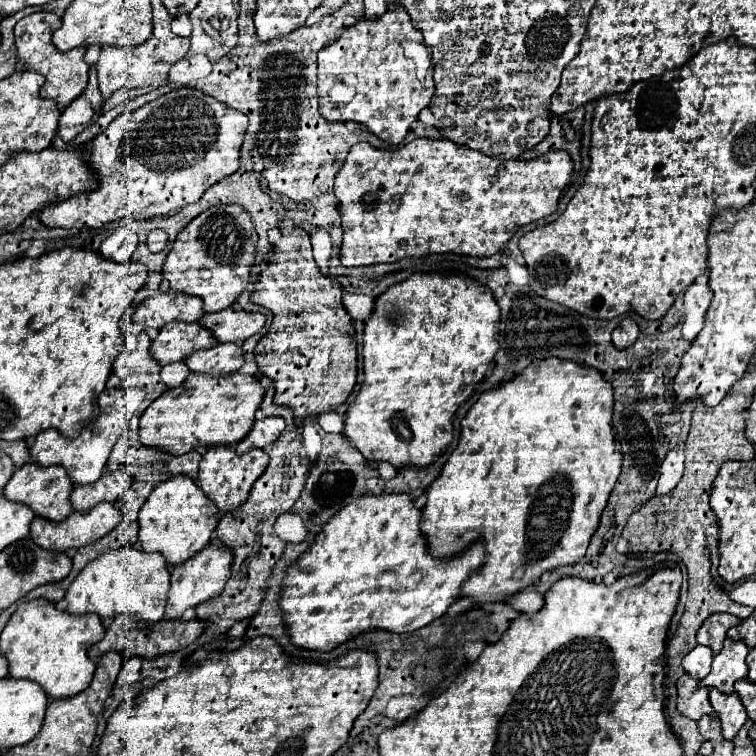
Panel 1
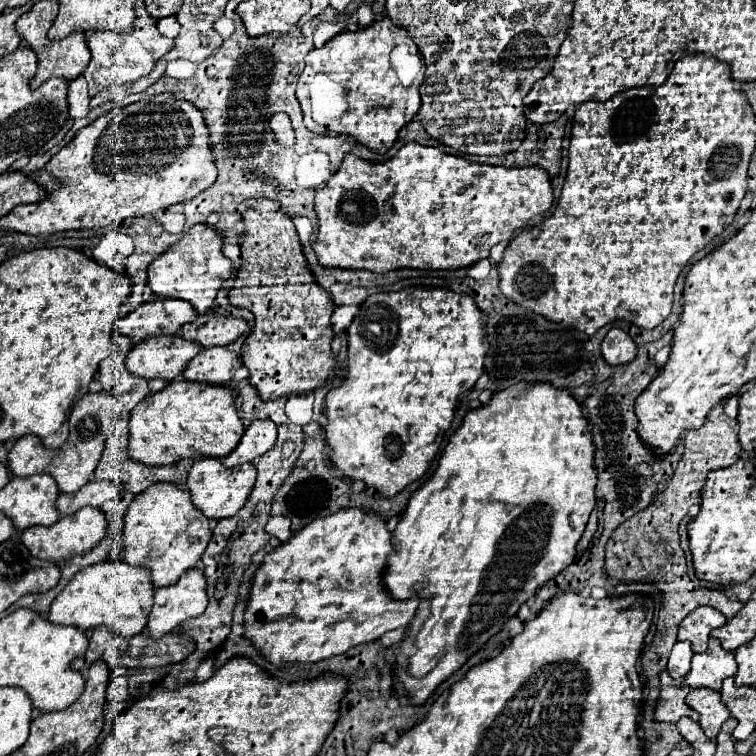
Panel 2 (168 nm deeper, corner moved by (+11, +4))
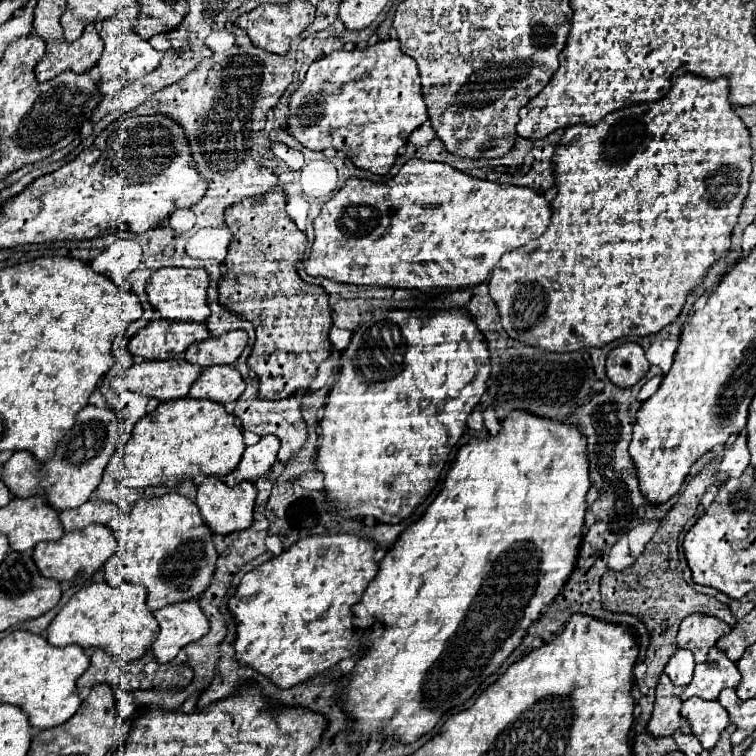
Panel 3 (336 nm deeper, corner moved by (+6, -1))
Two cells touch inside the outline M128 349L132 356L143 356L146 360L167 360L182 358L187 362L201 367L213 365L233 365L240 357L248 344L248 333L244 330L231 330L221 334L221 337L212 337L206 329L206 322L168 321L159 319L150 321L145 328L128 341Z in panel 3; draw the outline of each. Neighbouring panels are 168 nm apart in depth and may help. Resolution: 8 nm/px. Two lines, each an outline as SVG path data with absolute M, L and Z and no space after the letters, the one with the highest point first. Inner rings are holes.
M150 321L145 328L128 341L132 356L143 356L146 360L180 358L187 347L209 337L206 322Z
M231 330L221 337L205 338L187 347L182 358L201 367L213 365L233 365L248 344L248 333L244 330Z

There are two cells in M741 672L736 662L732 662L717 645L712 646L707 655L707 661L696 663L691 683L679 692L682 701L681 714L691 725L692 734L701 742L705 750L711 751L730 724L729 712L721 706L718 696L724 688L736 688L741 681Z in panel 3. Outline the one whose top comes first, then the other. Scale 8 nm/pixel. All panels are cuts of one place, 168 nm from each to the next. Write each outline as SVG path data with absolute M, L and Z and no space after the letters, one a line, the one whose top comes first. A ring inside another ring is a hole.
M715 645L709 650L707 661L696 663L691 683L679 692L679 698L681 701L694 697L715 700L724 688L736 688L741 678L736 662Z
M689 698L682 701L681 714L691 725L692 734L708 751L714 748L723 730L730 724L729 712L718 699Z

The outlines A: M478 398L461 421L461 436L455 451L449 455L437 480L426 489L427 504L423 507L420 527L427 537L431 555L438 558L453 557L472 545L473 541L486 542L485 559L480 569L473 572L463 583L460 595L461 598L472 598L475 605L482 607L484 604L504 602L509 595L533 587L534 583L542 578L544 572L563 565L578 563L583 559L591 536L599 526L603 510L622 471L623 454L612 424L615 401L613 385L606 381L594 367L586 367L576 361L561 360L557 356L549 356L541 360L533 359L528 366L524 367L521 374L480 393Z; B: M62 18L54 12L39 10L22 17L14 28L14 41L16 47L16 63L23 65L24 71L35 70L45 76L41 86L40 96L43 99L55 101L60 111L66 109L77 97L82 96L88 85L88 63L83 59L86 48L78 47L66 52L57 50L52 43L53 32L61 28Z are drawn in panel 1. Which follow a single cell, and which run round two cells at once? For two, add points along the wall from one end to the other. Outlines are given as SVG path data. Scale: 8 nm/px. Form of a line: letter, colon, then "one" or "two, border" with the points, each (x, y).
A: one
B: one

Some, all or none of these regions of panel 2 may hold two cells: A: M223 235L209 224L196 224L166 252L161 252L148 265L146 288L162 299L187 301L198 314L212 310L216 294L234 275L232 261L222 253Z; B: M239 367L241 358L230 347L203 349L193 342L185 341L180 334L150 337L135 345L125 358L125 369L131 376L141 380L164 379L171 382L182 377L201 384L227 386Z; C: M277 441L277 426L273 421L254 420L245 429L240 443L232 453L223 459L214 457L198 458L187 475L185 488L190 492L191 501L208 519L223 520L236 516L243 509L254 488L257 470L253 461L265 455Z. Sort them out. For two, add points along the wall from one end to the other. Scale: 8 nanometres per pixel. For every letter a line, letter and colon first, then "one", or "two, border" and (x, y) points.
A: one
B: two, border (202, 348), (186, 366), (181, 374), (182, 376)
C: two, border (221, 459), (220, 461), (229, 467), (242, 463), (252, 463)

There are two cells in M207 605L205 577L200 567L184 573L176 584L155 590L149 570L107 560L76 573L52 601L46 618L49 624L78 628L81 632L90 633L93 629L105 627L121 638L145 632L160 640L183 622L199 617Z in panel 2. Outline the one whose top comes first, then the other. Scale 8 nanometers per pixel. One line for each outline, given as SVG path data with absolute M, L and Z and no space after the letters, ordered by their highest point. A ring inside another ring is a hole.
M107 560L76 573L52 601L46 618L49 624L78 628L81 632L105 627L121 638L135 637L146 631L154 595L149 570Z
M200 567L192 568L191 571L184 573L176 584L155 590L153 607L150 610L145 633L150 634L155 640L160 640L172 633L176 627L181 626L183 622L199 617L201 613L204 613L207 605L208 596L205 593L203 570Z

